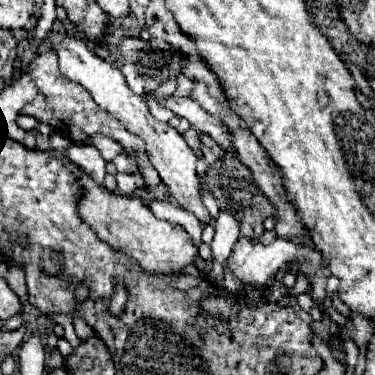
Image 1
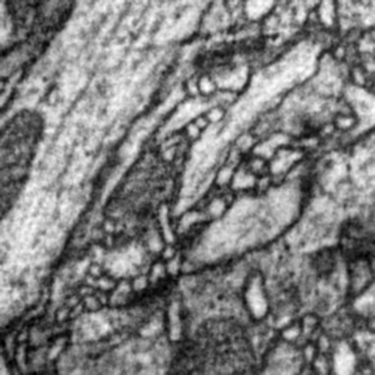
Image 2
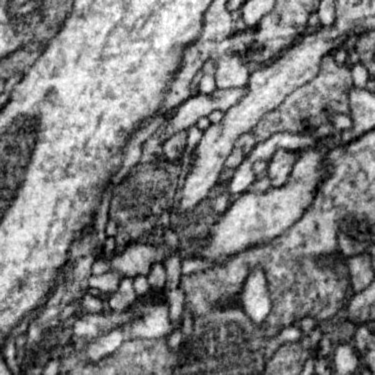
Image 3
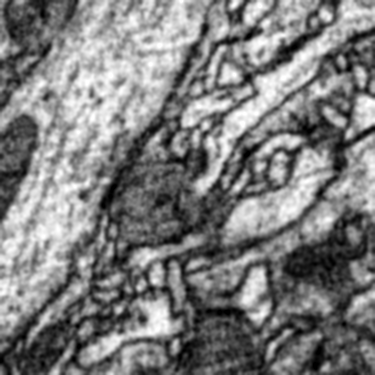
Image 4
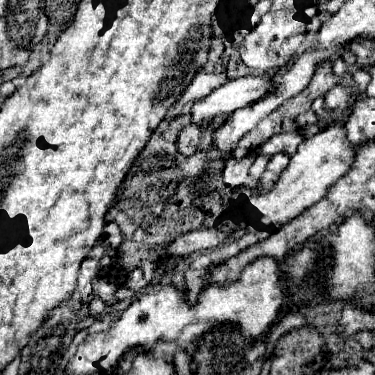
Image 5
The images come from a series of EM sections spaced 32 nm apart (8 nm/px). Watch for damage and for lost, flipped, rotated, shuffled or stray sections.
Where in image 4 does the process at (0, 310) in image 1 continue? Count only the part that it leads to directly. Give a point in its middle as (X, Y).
(365, 307)

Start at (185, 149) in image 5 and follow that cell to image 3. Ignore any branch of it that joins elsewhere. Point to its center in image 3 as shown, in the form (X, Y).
(174, 148)

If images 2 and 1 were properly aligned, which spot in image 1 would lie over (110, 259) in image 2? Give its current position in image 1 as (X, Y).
(264, 259)

